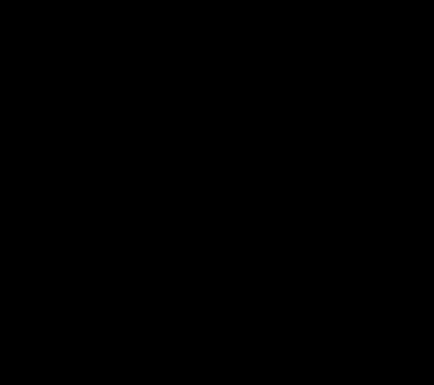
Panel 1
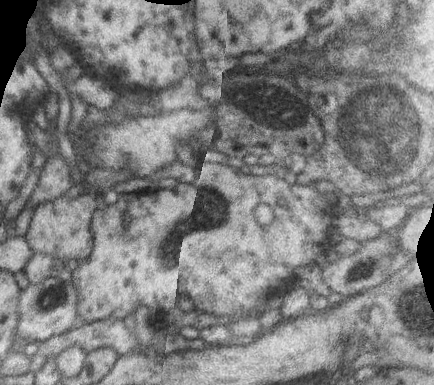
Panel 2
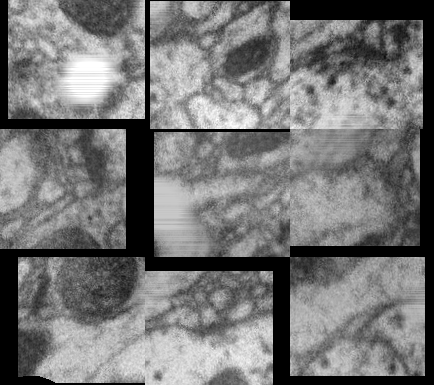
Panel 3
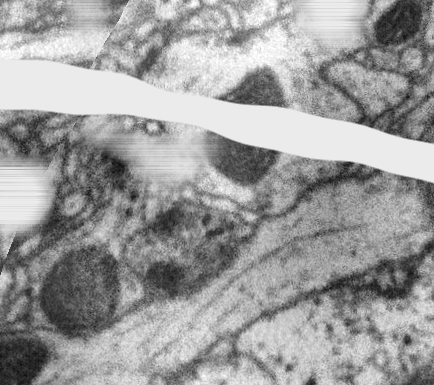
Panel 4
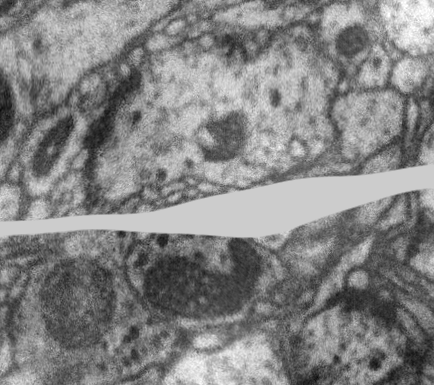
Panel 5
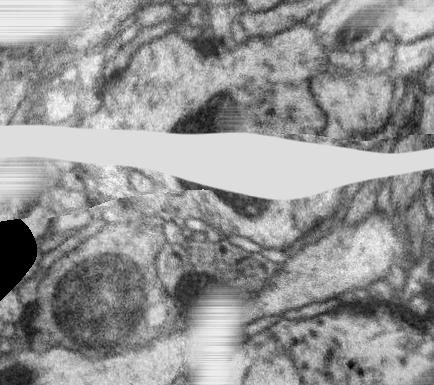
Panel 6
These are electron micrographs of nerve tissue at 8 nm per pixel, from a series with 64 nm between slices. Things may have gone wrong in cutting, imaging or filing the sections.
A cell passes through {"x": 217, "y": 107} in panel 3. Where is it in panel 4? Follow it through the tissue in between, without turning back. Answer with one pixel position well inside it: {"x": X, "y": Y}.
{"x": 378, "y": 91}

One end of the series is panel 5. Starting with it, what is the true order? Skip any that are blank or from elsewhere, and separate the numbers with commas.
5, 2, 6, 3, 4

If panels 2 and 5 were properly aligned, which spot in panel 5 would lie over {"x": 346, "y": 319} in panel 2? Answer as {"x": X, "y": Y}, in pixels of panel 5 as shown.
{"x": 57, "y": 67}

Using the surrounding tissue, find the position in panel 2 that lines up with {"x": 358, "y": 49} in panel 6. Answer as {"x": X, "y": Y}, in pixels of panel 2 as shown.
{"x": 47, "y": 279}

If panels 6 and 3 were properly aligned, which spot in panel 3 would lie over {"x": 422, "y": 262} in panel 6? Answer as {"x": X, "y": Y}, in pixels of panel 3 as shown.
{"x": 392, "y": 225}

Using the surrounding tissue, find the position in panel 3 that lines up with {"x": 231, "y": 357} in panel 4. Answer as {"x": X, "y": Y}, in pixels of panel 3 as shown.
{"x": 362, "y": 345}

